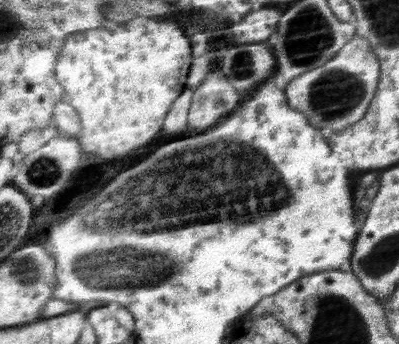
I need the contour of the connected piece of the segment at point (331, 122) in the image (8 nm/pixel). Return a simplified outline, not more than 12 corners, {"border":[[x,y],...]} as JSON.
{"border":[[364,37],[287,85],[332,133],[362,120],[380,61]]}

